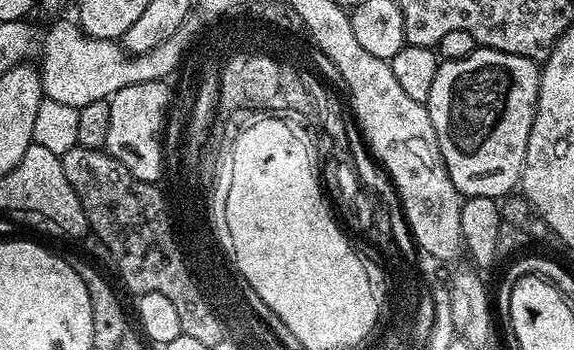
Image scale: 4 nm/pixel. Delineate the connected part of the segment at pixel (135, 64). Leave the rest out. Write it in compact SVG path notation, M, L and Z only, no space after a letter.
M75 21L56 22L44 34L44 43L40 46L38 69L44 97L58 100L58 104L70 104L77 108L91 102L103 102L111 99L122 88L130 84L159 82L167 79L167 74L183 63L189 49L187 33L170 36L158 48L145 54L131 55L119 41L111 38L95 38L85 34Z

